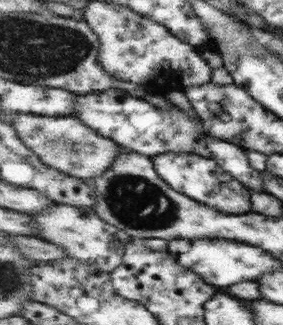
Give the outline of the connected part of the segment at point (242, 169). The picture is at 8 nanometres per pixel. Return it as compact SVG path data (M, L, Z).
M209 134L204 140L205 146L210 151L210 157L215 159L225 172L232 174L242 183L245 182L245 186L249 186L257 192L265 192L261 172L257 172L249 166L250 160L246 149L235 142L215 138Z

